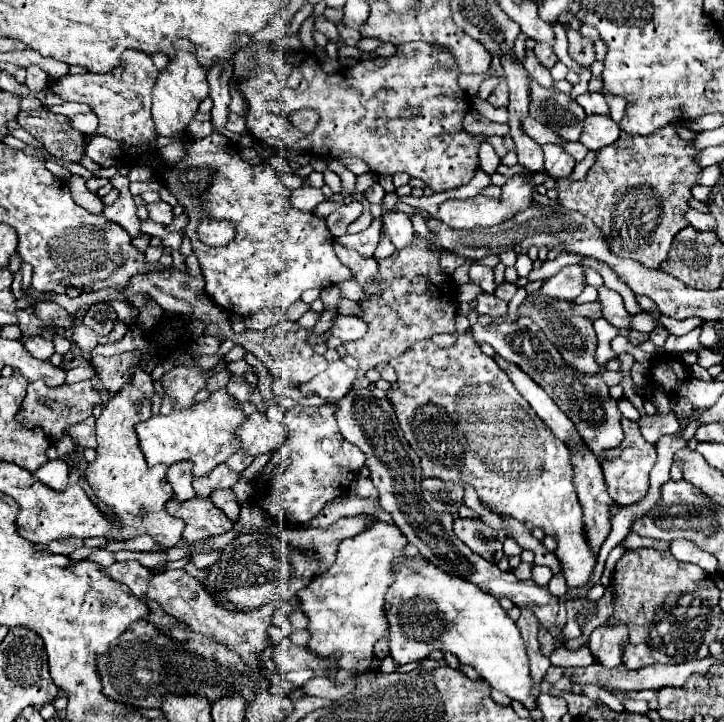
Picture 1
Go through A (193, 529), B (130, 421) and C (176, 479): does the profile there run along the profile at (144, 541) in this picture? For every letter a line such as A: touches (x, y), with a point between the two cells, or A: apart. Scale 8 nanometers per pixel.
A: apart
B: touches (141, 535)
C: apart

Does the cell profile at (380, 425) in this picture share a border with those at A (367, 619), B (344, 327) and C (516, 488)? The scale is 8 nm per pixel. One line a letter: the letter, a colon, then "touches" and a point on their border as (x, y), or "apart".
A: touches (401, 531)
B: apart
C: touches (404, 435)

